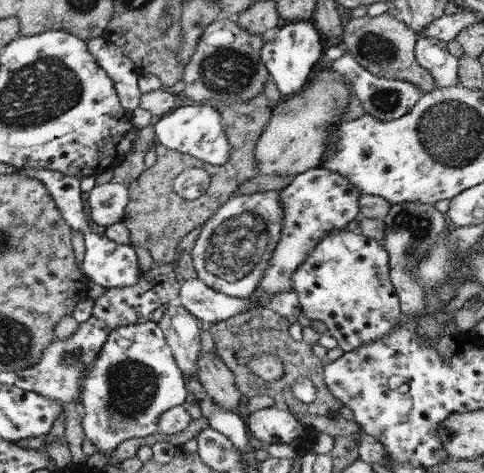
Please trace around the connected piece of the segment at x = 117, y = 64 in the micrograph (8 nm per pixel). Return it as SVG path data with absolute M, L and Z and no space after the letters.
M103 35L86 43L89 54L95 59L98 67L108 74L113 83L119 104L127 114L138 107L140 92L136 83L139 72L122 55L122 50Z

